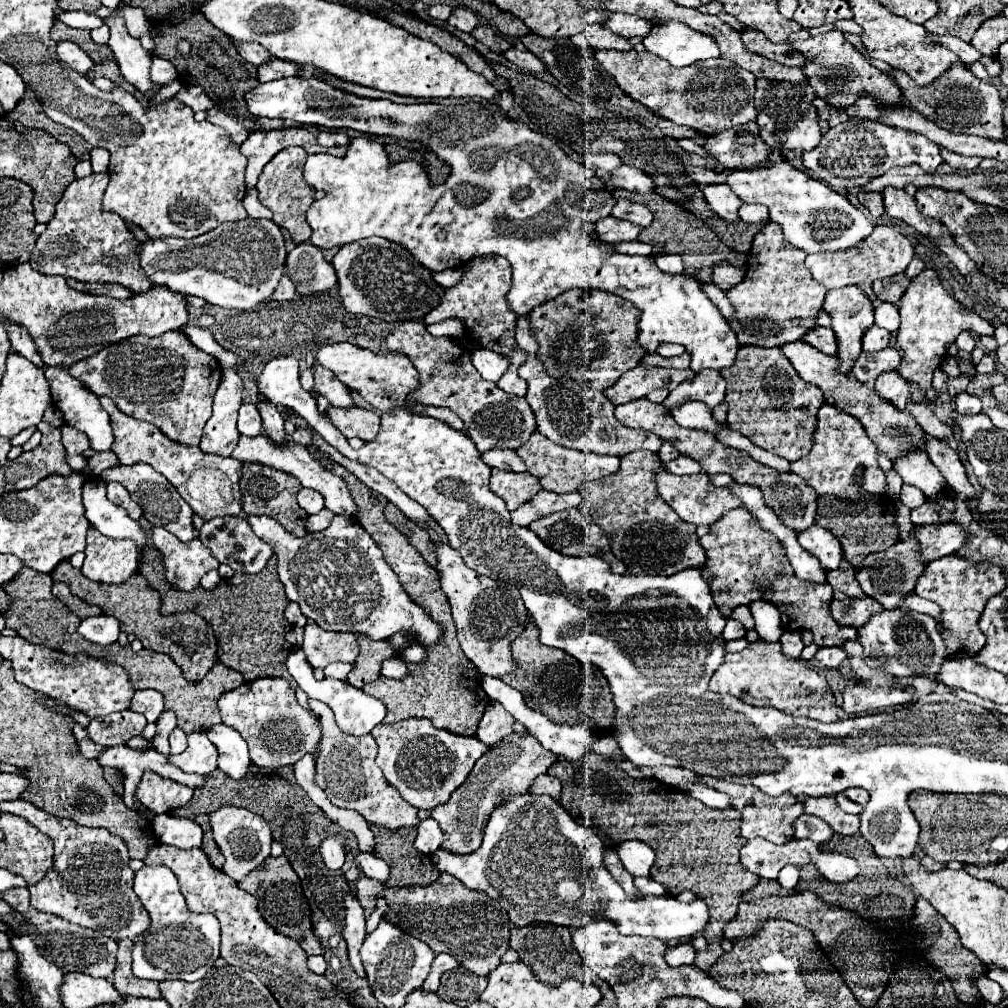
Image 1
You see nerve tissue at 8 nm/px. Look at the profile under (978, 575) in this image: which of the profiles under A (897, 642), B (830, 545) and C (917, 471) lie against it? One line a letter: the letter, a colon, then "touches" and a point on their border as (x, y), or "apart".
A: touches (942, 639)
B: apart
C: apart

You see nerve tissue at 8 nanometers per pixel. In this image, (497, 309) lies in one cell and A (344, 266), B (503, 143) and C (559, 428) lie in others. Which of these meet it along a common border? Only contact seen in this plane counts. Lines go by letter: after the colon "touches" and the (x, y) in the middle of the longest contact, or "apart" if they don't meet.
A: touches (436, 306)
B: touches (510, 285)
C: touches (524, 361)

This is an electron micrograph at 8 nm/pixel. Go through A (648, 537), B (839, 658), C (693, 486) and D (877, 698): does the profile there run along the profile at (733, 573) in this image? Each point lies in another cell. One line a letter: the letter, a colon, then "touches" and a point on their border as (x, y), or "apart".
A: touches (704, 552)
B: touches (831, 646)
C: touches (725, 514)
D: touches (849, 641)

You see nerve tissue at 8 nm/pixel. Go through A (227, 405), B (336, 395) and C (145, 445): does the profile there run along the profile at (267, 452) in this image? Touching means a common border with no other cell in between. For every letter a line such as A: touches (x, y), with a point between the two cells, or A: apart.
A: touches (235, 445)
B: apart
C: touches (236, 459)

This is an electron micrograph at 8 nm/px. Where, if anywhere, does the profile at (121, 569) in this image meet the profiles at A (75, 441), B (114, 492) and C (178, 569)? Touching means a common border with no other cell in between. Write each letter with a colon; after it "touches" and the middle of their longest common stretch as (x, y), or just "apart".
A: apart
B: apart
C: apart

